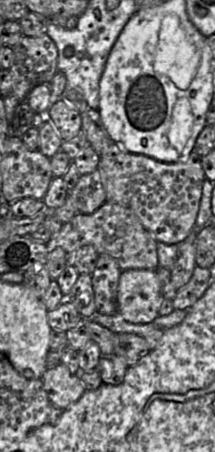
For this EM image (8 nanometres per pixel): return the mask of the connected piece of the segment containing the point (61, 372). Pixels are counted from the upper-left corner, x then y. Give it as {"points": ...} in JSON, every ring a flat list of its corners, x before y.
{"points":[[63,363,48,368,42,381,52,405,65,410,85,392,79,374,72,373]]}

